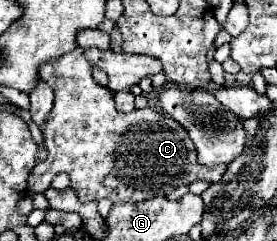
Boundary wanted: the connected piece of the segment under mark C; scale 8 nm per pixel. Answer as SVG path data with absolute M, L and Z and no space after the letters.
M83 48L67 52L61 60L49 60L49 64L41 64L41 80L45 80L55 90L55 104L45 120L45 128L41 128L45 138L45 148L49 150L49 158L37 164L29 174L29 192L45 192L53 180L53 176L67 172L71 178L71 188L77 192L81 202L109 198L111 202L139 202L151 196L165 196L181 184L191 184L195 180L221 182L227 166L199 166L195 148L187 132L175 120L145 110L133 110L129 114L121 114L115 110L113 92L109 88L99 86L91 76L91 64L83 56Z

